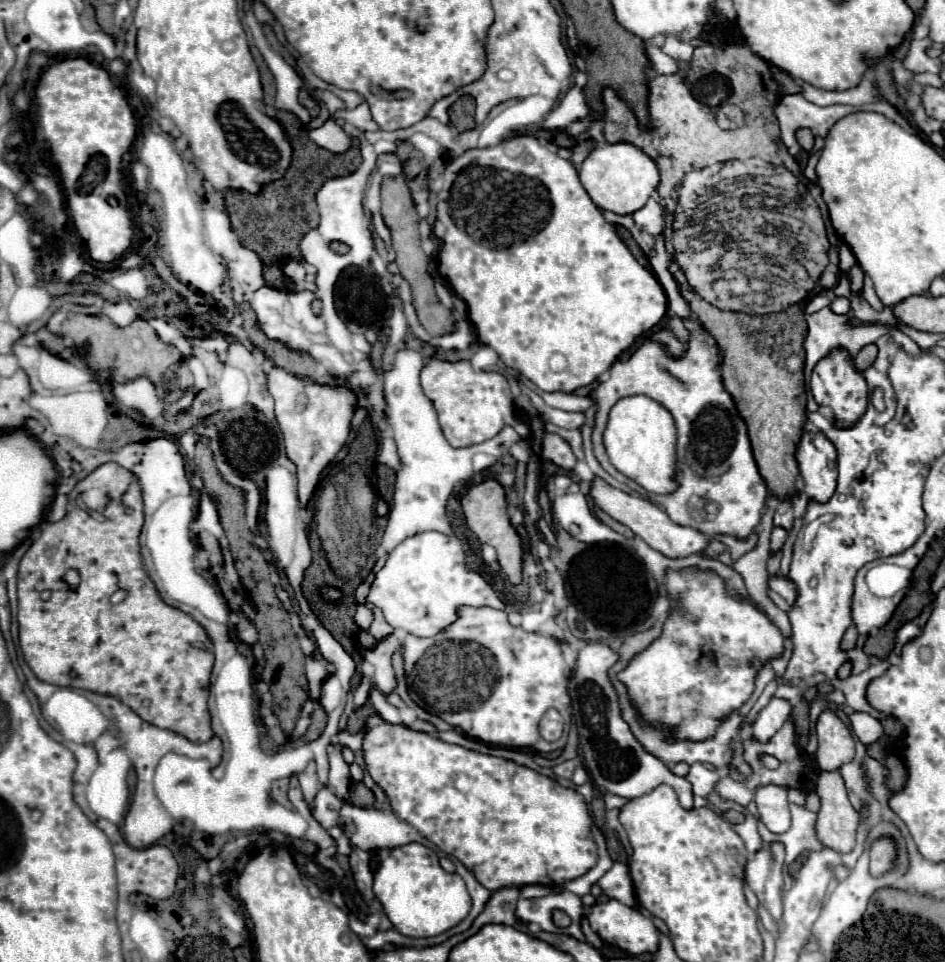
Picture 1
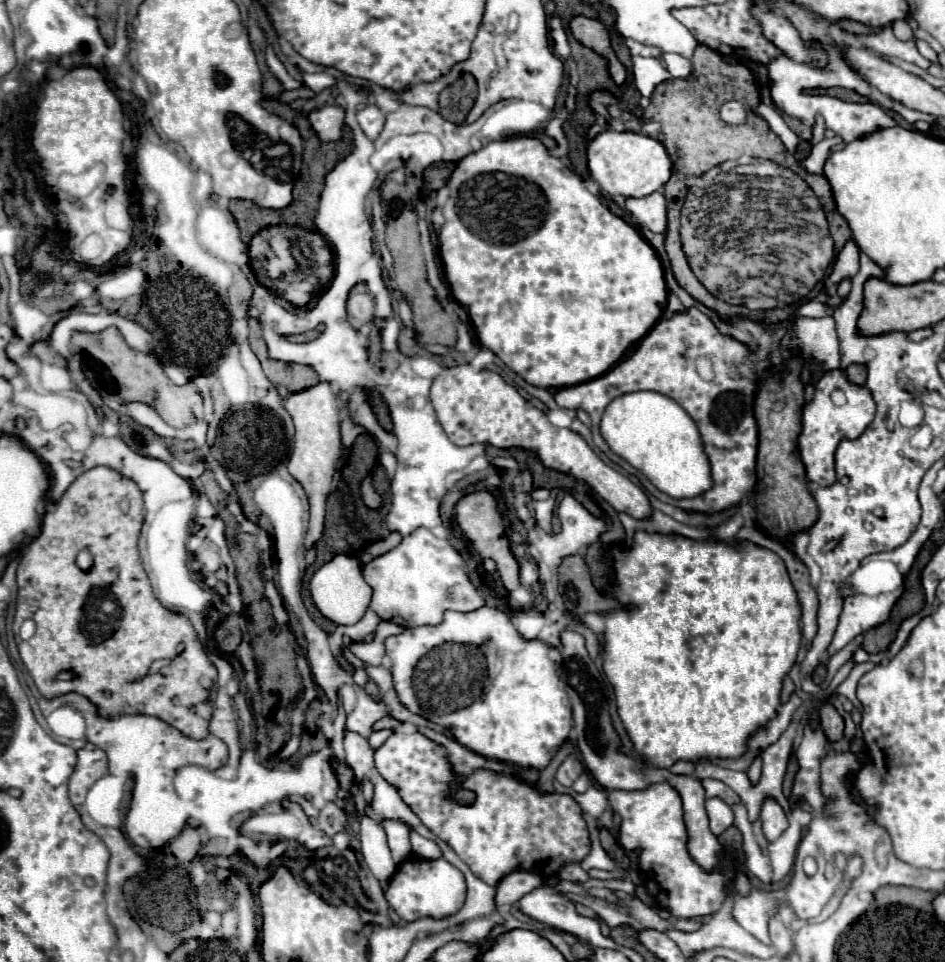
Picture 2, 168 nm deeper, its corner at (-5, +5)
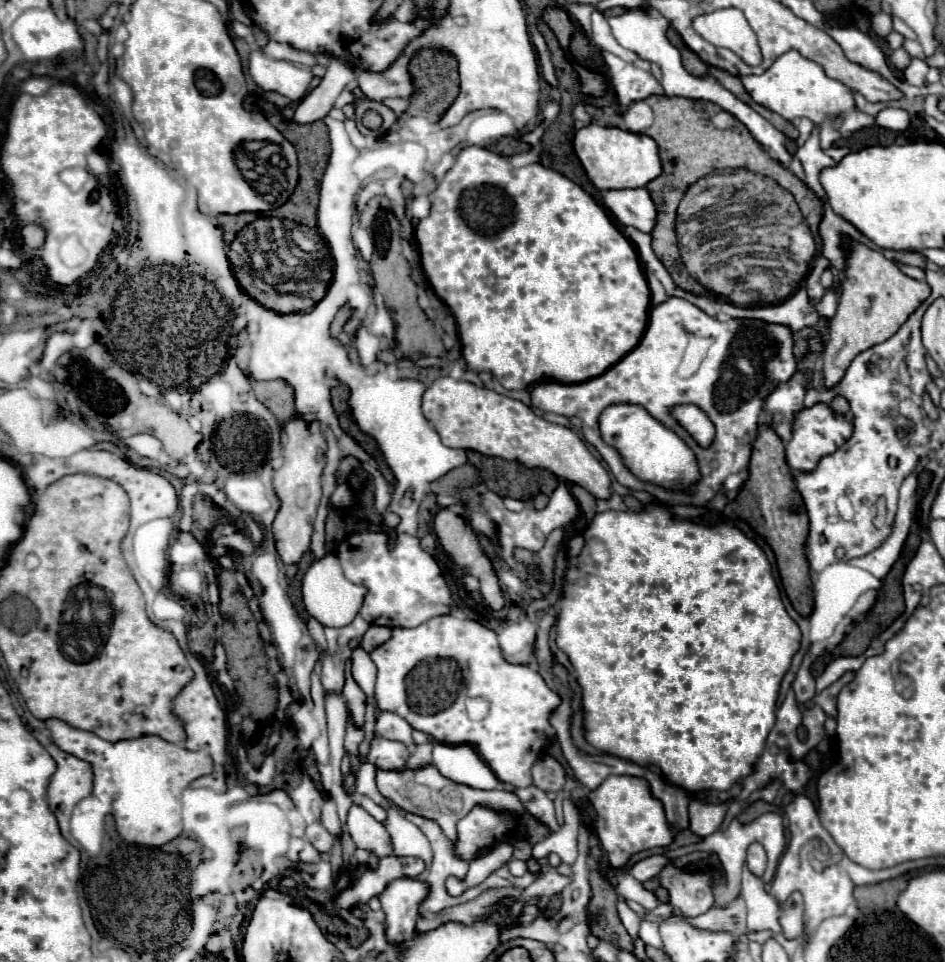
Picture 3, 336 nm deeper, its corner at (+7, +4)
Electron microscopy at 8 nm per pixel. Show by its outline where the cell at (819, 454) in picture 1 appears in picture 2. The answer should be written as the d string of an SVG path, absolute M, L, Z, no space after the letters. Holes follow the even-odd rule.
M830 370L830 374L822 374L822 378L816 382L816 394L810 404L804 406L802 412L802 434L798 438L800 456L806 466L806 478L818 486L832 486L836 484L834 474L834 452L842 438L858 438L868 424L872 422L876 412L876 404L872 398L872 392L866 386L858 386L848 380L846 370ZM834 390L842 390L846 394L844 406L834 406L830 400L830 394Z

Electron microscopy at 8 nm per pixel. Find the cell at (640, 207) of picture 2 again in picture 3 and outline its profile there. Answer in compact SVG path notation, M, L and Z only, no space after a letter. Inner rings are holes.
M644 187L606 191L603 205L620 225L630 225L644 233L650 233L656 225L656 207Z

